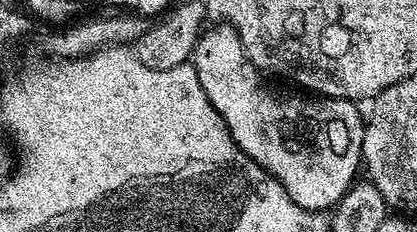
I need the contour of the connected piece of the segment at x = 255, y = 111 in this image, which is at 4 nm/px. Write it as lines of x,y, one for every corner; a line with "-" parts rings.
227,25
211,27
202,30
191,62
203,93
207,93
207,101
211,101
211,105
225,122
229,136
237,142
237,150
242,151
247,158
254,159
262,169
280,181
291,201
295,201
295,205
305,211
325,213
336,207
337,202
348,193
358,178
357,167
359,171
363,163
361,150
365,119
363,111
357,108
360,106
351,99
327,99
314,97
309,93
297,93
301,95
289,95
286,99
280,99
271,88
265,87
261,80
264,79
262,72
247,57
237,31

